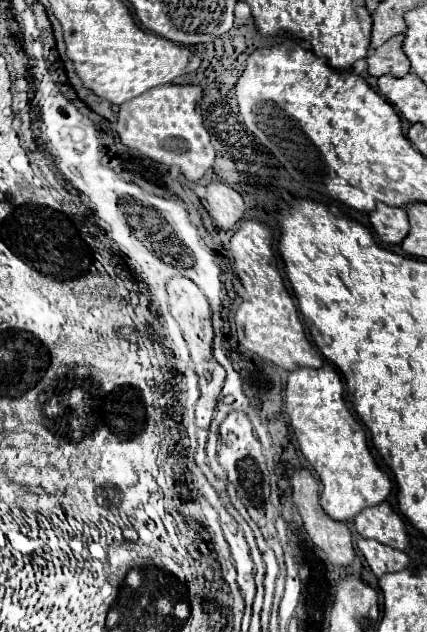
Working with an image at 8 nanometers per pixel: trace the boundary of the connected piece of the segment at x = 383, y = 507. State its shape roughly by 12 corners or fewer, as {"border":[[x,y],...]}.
{"border":[[388,502],[362,510],[362,538],[398,550],[410,544],[406,520]]}

